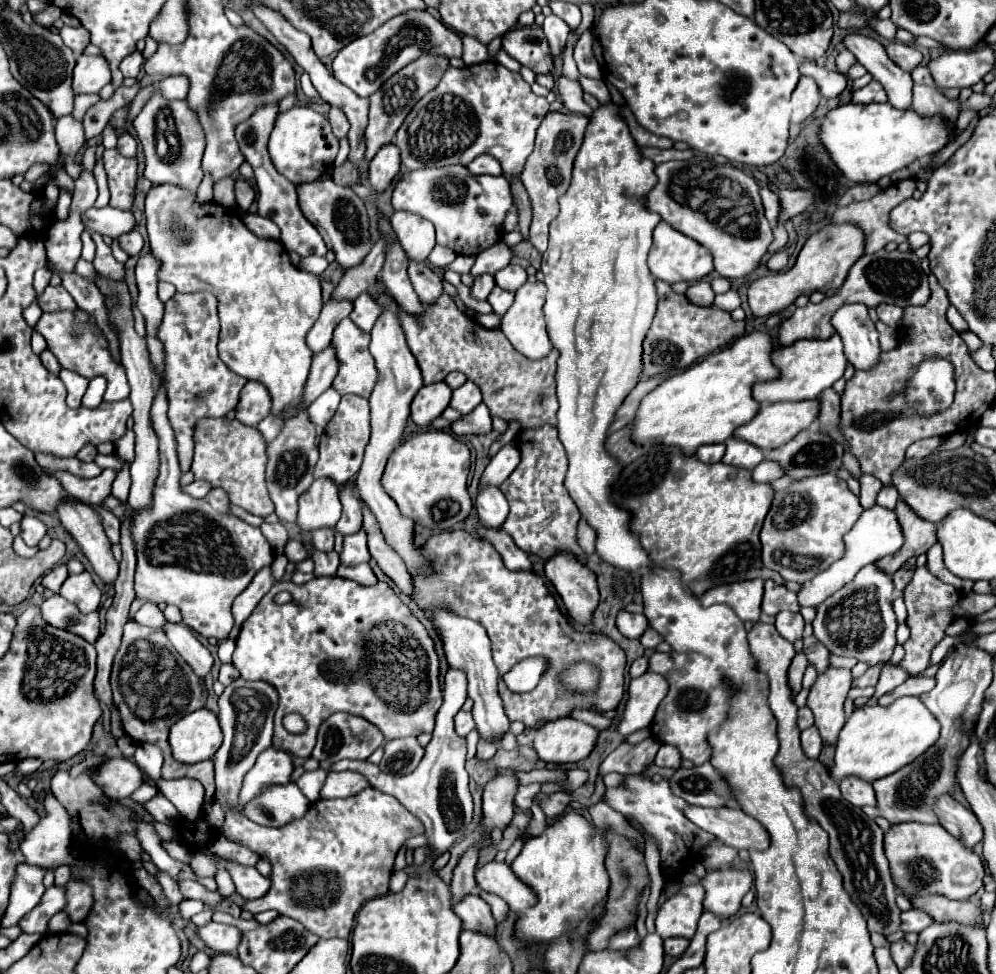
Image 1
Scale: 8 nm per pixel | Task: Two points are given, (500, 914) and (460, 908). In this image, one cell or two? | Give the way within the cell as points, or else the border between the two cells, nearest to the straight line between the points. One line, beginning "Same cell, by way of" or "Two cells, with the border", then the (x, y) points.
Two cells, with the border (479, 895), (490, 905), (492, 916), (494, 916), (497, 923)

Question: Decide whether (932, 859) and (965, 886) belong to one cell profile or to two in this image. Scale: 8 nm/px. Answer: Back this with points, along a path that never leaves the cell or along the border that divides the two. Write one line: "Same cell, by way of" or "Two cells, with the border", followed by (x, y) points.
Same cell, by way of (946, 878), (953, 891)

